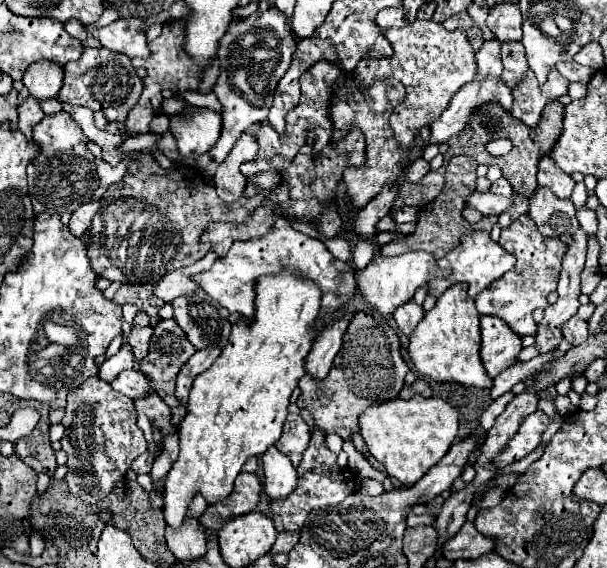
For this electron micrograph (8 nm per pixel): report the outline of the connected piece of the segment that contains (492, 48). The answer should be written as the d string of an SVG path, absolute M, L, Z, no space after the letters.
M485 40L485 44L477 50L477 74L479 76L501 76L501 42Z

